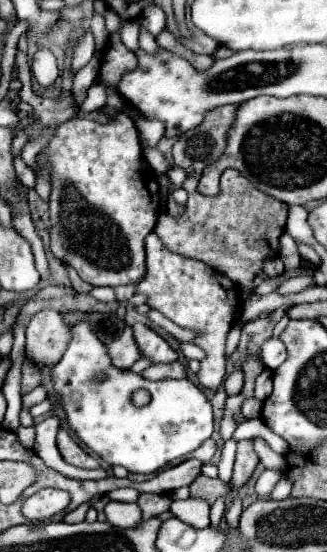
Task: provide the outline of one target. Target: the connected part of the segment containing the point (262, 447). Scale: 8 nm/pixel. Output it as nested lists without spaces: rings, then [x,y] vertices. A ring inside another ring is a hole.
[[[255,437],[253,439],[253,443],[255,443],[255,453],[259,455],[259,459],[261,459],[261,463],[267,467],[267,469],[277,469],[277,471],[283,471],[283,461],[285,458],[283,455],[279,455],[279,453],[275,453],[261,437]]]

